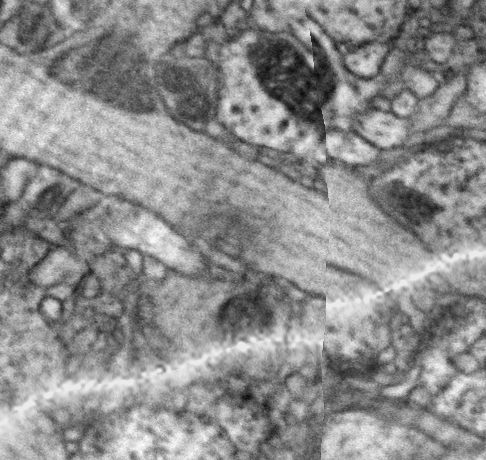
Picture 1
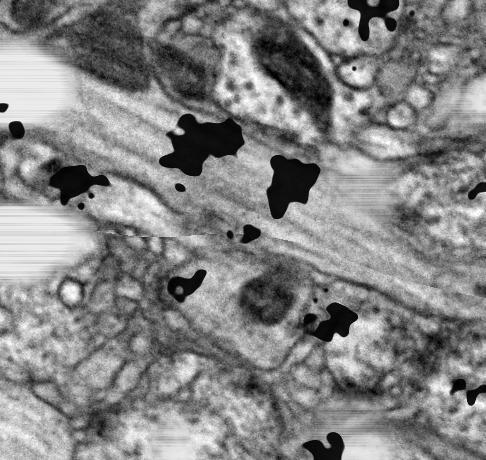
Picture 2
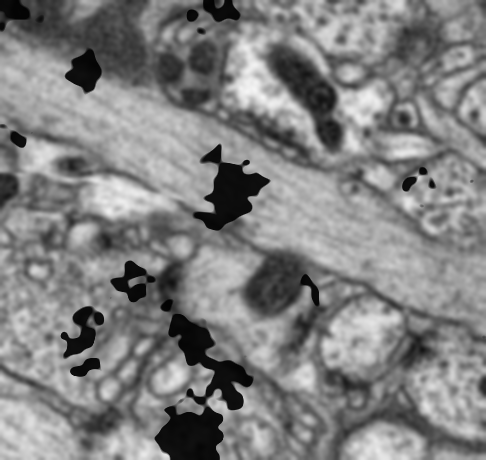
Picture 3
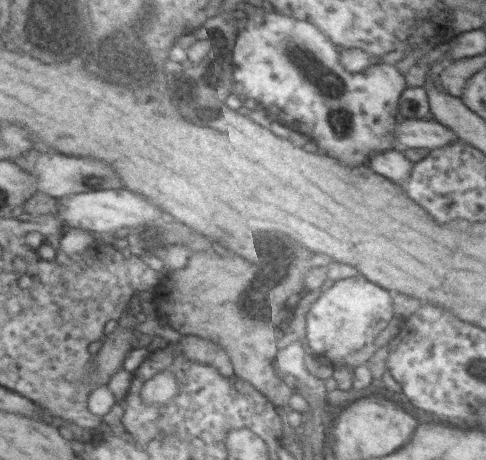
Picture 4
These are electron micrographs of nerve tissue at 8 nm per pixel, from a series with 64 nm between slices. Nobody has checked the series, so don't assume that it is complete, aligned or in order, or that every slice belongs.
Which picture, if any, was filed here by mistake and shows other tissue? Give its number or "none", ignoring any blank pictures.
none

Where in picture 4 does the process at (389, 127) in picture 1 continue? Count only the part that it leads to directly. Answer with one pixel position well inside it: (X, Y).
(429, 135)

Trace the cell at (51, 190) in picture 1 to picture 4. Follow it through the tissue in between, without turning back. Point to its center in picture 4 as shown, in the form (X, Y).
(59, 175)

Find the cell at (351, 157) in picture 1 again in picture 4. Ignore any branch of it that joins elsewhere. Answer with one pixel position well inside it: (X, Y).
(393, 165)

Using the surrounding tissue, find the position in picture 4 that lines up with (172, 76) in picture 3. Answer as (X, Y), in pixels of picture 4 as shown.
(185, 93)

